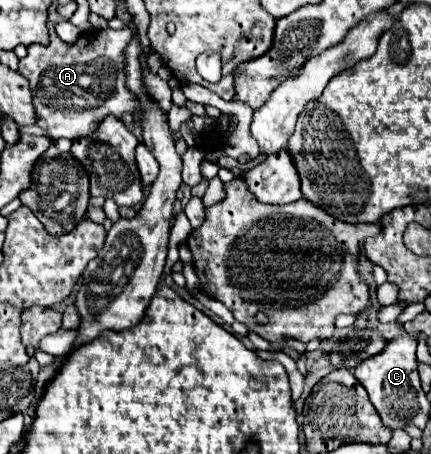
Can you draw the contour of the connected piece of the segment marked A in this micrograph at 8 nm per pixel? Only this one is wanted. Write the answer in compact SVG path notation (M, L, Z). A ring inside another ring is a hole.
M49 23L49 33L51 43L47 47L31 45L17 69L29 79L39 127L47 129L55 139L81 139L91 137L99 123L109 115L121 119L125 113L141 113L135 93L125 83L125 49L131 41L131 29L91 29L91 33L83 33L75 45L63 43L55 35L53 23Z

